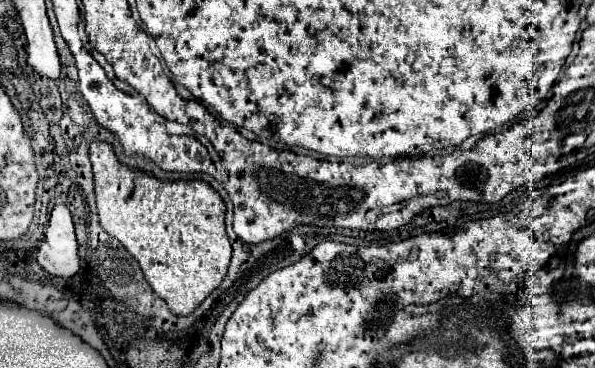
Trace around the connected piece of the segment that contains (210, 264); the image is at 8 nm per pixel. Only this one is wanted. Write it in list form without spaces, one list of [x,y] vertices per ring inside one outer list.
[[[91,142],[89,158],[95,174],[95,200],[101,228],[117,238],[139,262],[153,292],[167,302],[175,316],[191,314],[227,276],[231,242],[225,234],[225,204],[221,196],[203,180],[157,180],[145,172],[123,166],[113,148],[105,142]]]

